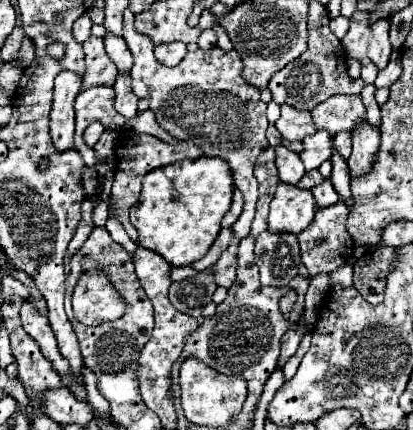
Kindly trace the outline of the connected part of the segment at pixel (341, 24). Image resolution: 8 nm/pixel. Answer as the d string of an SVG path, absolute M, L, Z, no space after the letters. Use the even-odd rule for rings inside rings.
M345 16L333 18L333 20L331 20L331 32L333 32L339 40L343 40L343 36L347 34L347 18L345 18Z

